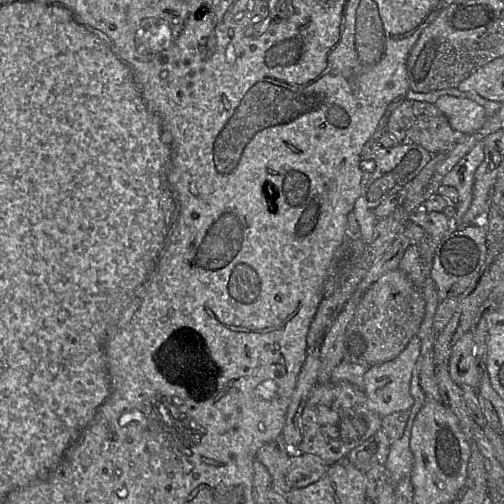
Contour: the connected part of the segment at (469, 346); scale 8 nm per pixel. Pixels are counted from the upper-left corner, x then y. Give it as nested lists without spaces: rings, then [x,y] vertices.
[[[470,332],[464,334],[453,346],[448,366],[450,377],[457,385],[479,388],[481,368],[476,357],[476,344]]]

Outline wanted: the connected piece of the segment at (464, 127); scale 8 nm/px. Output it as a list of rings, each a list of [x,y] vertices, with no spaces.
[[[442,96],[435,105],[446,116],[450,126],[464,134],[478,131],[487,120],[485,109],[469,99]]]

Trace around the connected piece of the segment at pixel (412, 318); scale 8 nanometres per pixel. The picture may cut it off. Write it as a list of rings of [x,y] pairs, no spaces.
[[[396,269],[385,273],[363,294],[357,306],[354,318],[349,323],[346,330],[343,346],[343,360],[349,363],[361,364],[363,366],[372,366],[395,359],[406,348],[409,341],[413,337],[417,336],[425,315],[425,305],[426,303],[422,293],[403,272],[401,272],[399,269]]]

